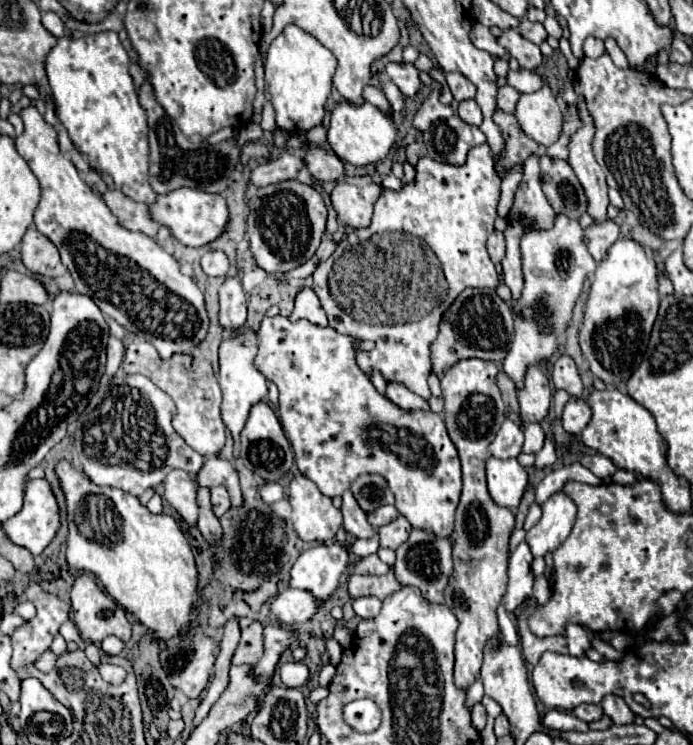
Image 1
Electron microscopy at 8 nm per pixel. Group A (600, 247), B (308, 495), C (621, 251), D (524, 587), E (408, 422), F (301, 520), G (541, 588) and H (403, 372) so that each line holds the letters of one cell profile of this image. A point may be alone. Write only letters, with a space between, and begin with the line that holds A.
A
B F
C
D
E
G
H

